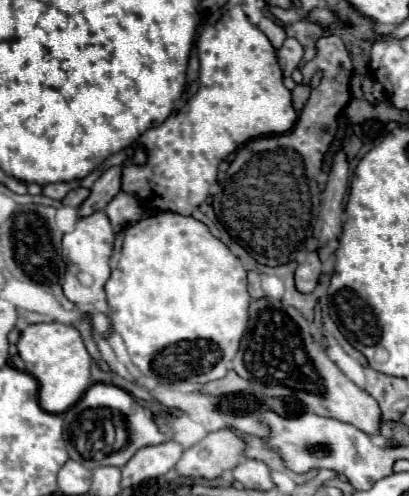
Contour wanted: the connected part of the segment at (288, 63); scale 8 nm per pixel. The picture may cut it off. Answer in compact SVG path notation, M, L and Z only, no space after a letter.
M286 38L284 40L282 48L278 50L278 62L280 62L280 68L282 68L284 76L292 74L292 70L300 64L302 54L304 54L304 50L298 44L298 40L294 40L294 38Z

